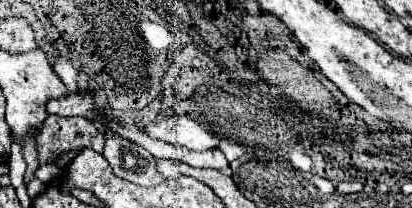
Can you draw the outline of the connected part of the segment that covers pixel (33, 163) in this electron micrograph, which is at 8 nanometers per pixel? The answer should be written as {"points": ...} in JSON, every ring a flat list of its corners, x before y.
{"points":[[31,135,25,143,23,143,23,157,27,161,27,169,24,175,24,183,27,184,33,179,35,171,37,171,37,149,35,149,35,135]]}

